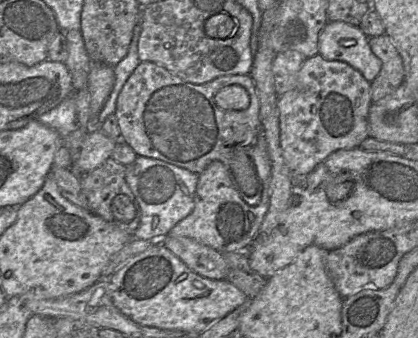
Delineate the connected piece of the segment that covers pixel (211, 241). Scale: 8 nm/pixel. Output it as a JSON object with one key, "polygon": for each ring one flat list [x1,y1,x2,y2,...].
{"polygon":[[214,160,198,174,194,207,189,215,179,221,168,233,172,237,188,237,221,253,247,251,257,237,269,207,270,165,259,169,258,188,261,200,256,205,244,201,238,192,228,165]]}

